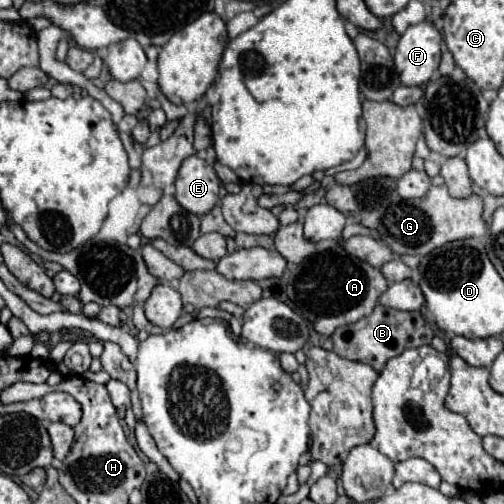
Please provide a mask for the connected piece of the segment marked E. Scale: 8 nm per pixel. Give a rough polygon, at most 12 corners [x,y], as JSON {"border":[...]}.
{"border":[[197,155],[183,161],[175,197],[205,215],[219,201],[221,181]]}

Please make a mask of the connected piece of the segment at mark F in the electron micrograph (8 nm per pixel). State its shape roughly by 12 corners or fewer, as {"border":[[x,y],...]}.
{"border":[[411,25],[395,67],[407,87],[425,85],[441,61],[441,33]]}

